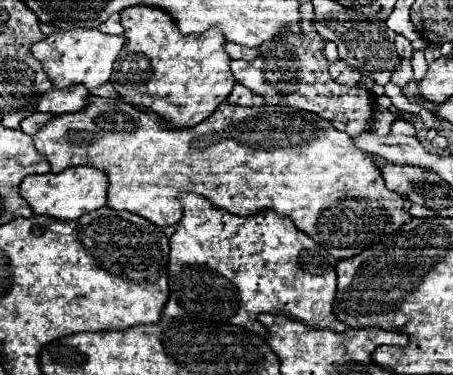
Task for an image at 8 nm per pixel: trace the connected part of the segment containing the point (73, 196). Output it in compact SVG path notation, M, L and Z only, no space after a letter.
M79 166L63 170L61 174L37 174L27 176L21 182L19 194L27 200L31 210L39 216L51 216L55 220L75 220L81 214L87 214L91 210L97 210L105 206L105 194L107 194L107 178L103 170L93 170L91 166Z

